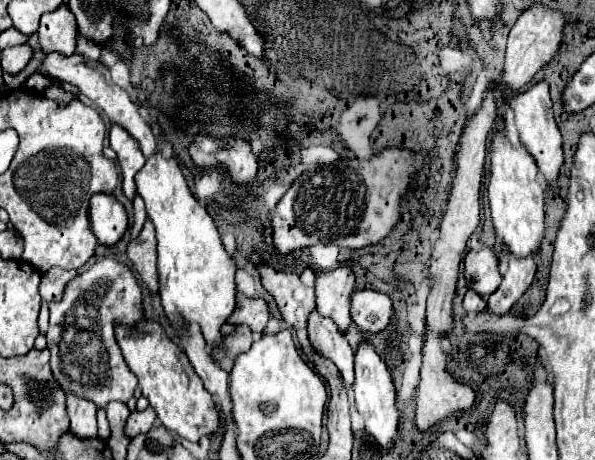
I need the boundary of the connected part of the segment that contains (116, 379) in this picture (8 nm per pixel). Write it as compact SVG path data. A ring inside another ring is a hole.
M112 257L100 259L86 273L76 275L60 303L50 305L50 329L46 333L50 367L64 393L74 393L106 409L110 401L126 403L136 389L136 377L122 359L114 339L114 321L136 323L142 319L142 293L132 271Z

